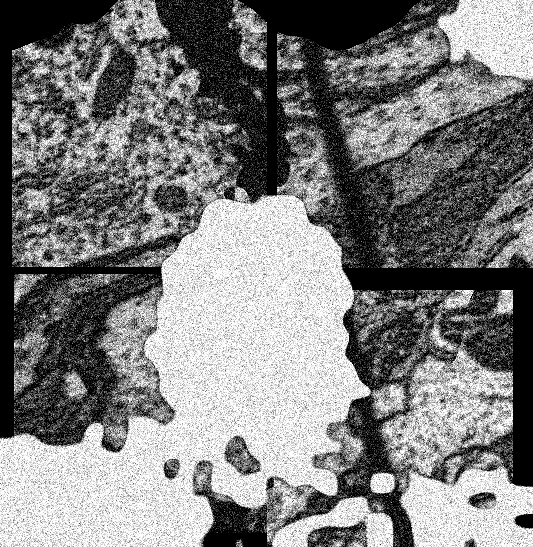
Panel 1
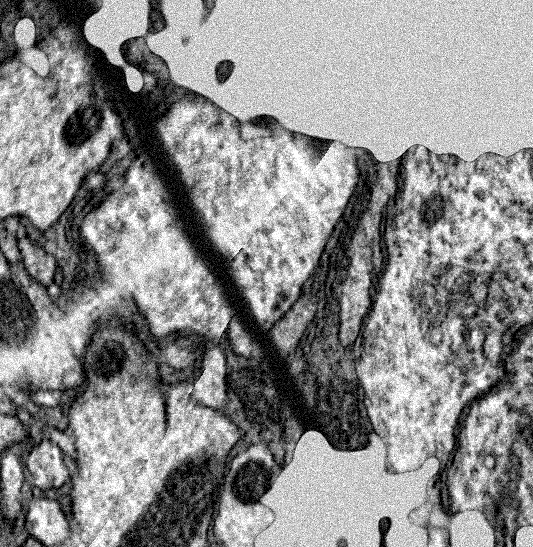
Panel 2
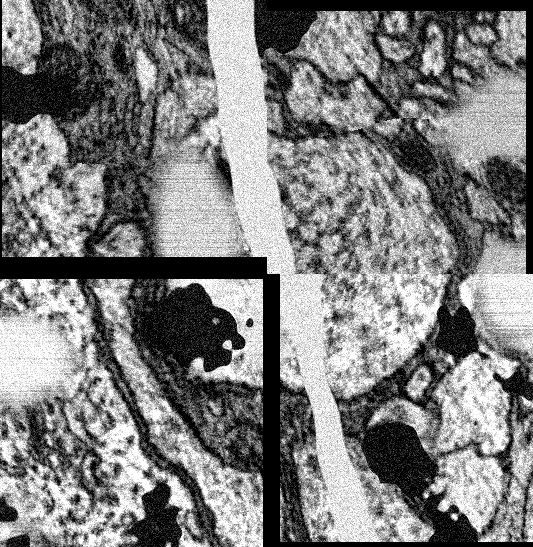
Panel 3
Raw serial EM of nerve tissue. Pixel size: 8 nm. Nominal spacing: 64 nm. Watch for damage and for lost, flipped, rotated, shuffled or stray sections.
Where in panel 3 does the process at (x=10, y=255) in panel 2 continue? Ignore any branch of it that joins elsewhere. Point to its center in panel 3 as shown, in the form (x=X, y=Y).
(x=521, y=227)

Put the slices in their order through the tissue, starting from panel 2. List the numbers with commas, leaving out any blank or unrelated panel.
2, 1, 3

